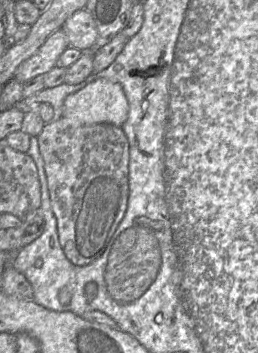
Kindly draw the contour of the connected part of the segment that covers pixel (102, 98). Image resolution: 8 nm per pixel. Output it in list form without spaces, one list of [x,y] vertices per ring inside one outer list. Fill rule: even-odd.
[[[98,78],[66,97],[62,116],[82,125],[111,124],[121,127],[128,113],[128,100],[122,86]]]

